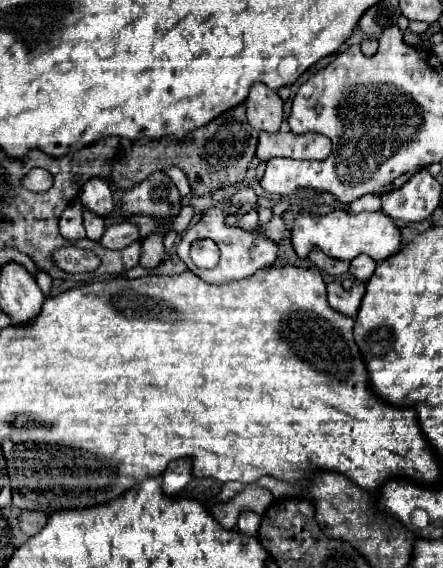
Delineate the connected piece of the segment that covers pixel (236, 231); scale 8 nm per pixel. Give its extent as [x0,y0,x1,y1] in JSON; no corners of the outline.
[176,184,278,284]

